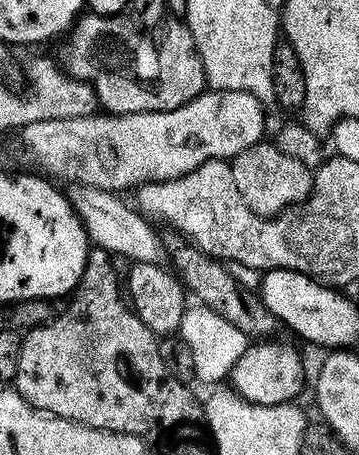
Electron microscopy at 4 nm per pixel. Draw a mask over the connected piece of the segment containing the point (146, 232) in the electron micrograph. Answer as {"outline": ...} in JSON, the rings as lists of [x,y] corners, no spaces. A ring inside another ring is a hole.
{"outline":[[[78,185],[74,191],[69,192],[68,198],[74,207],[75,213],[82,218],[82,224],[86,227],[87,240],[95,247],[103,247],[110,252],[111,256],[129,259],[134,263],[161,263],[165,264],[168,259],[168,249],[162,245],[162,239],[153,231],[151,220],[143,217],[133,206],[125,203],[124,198],[115,192],[102,190],[100,188]]]}

